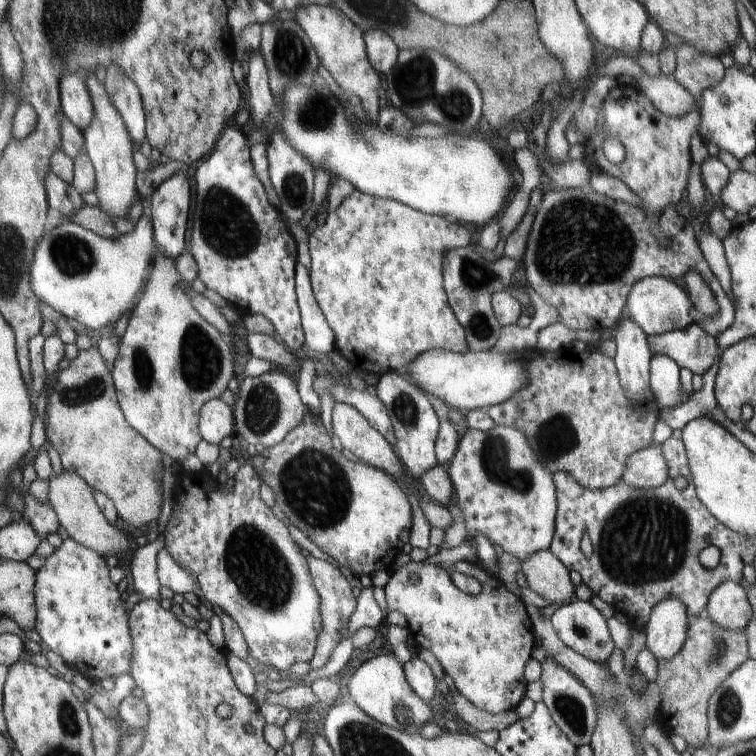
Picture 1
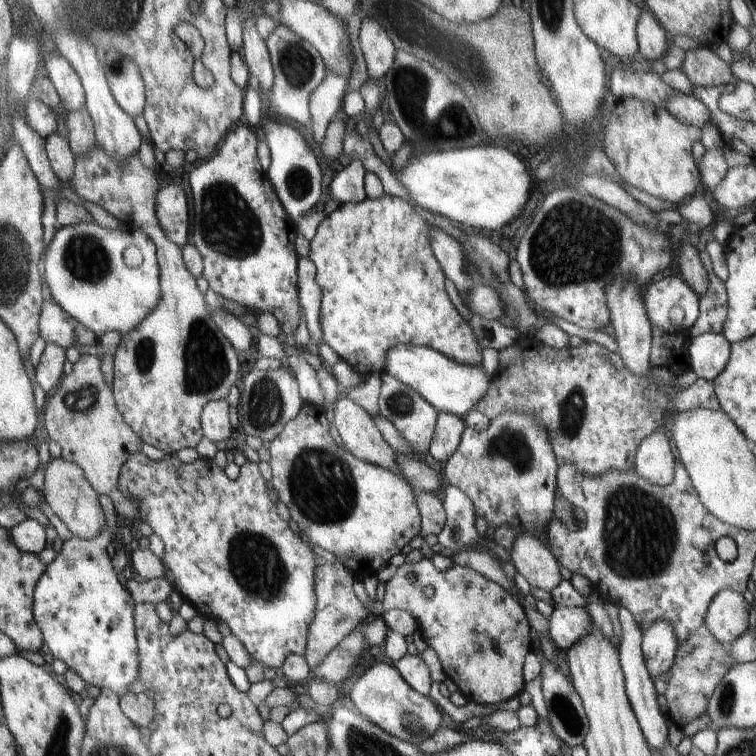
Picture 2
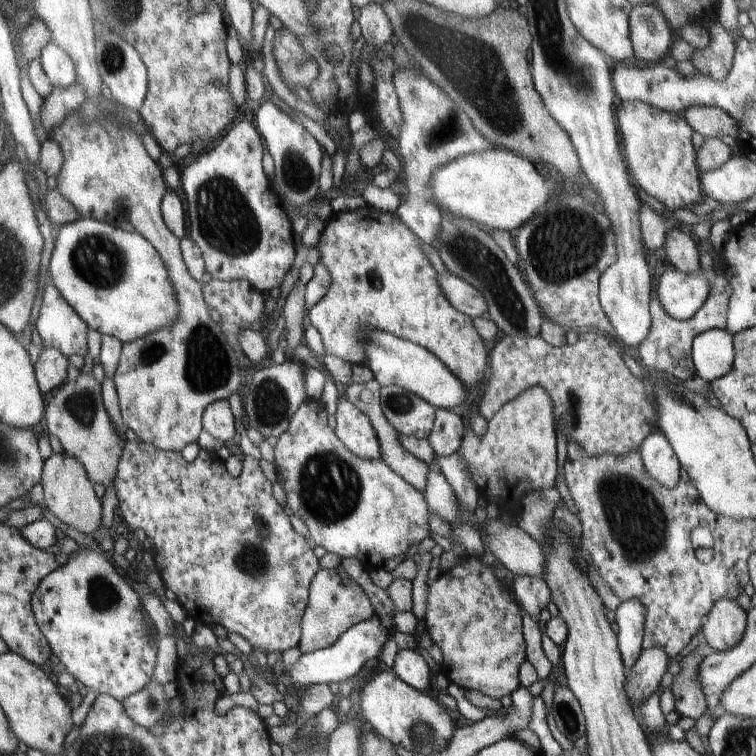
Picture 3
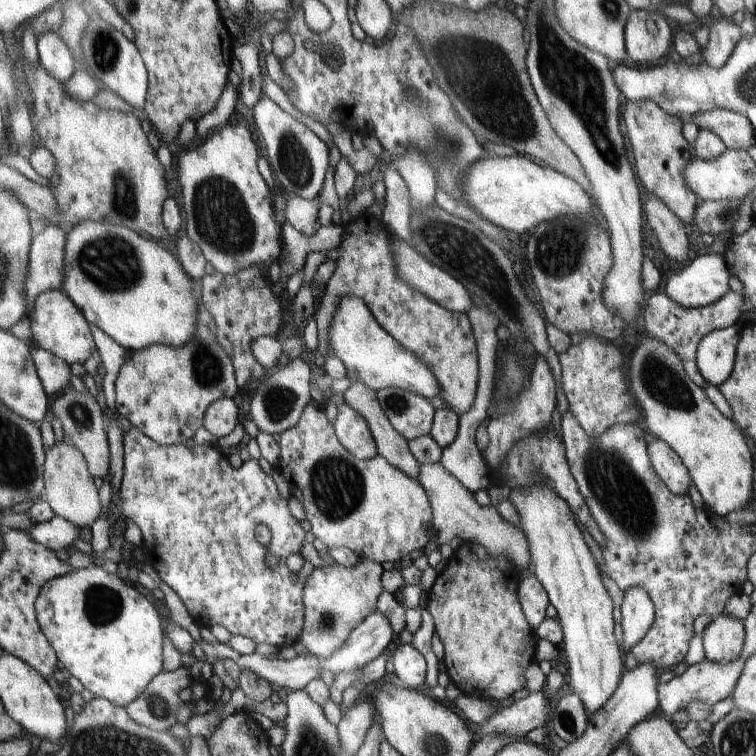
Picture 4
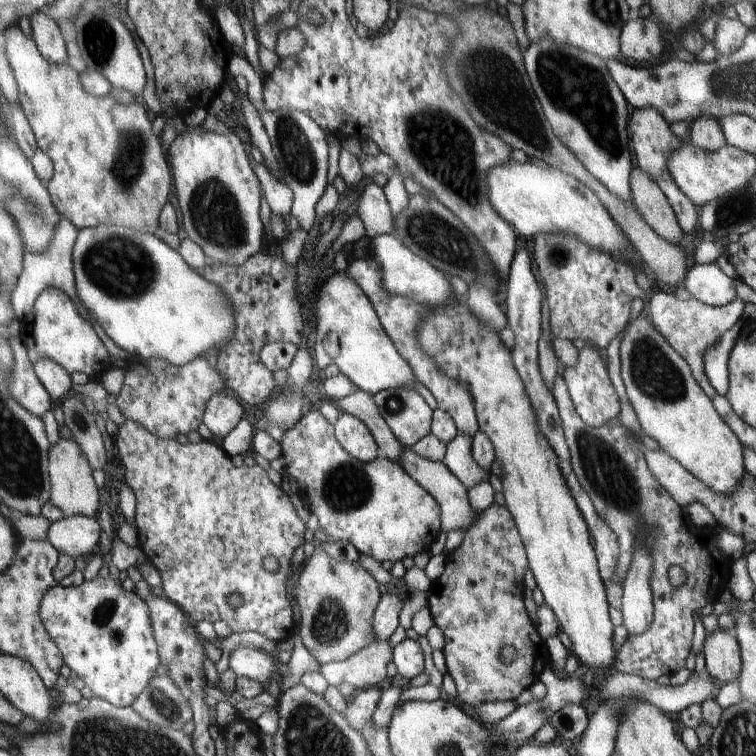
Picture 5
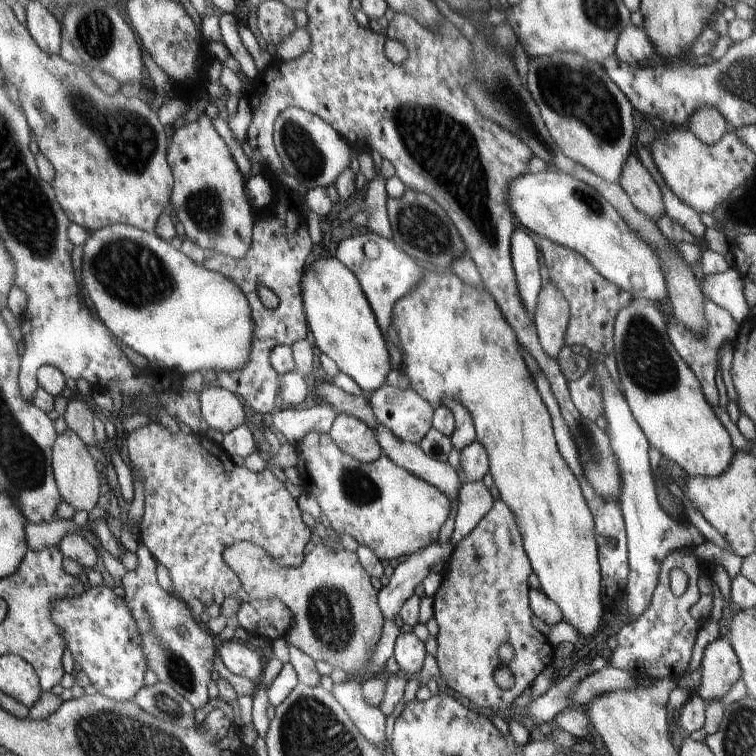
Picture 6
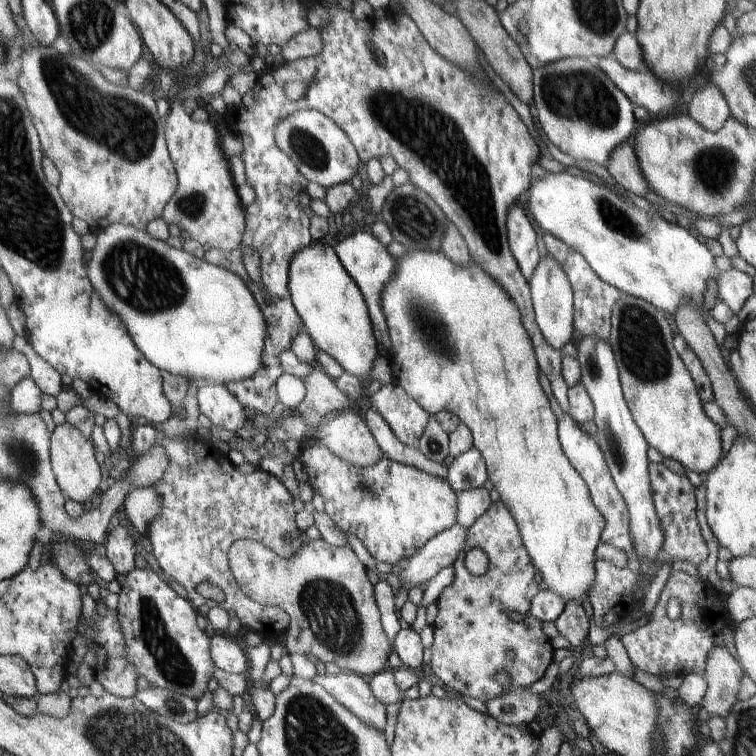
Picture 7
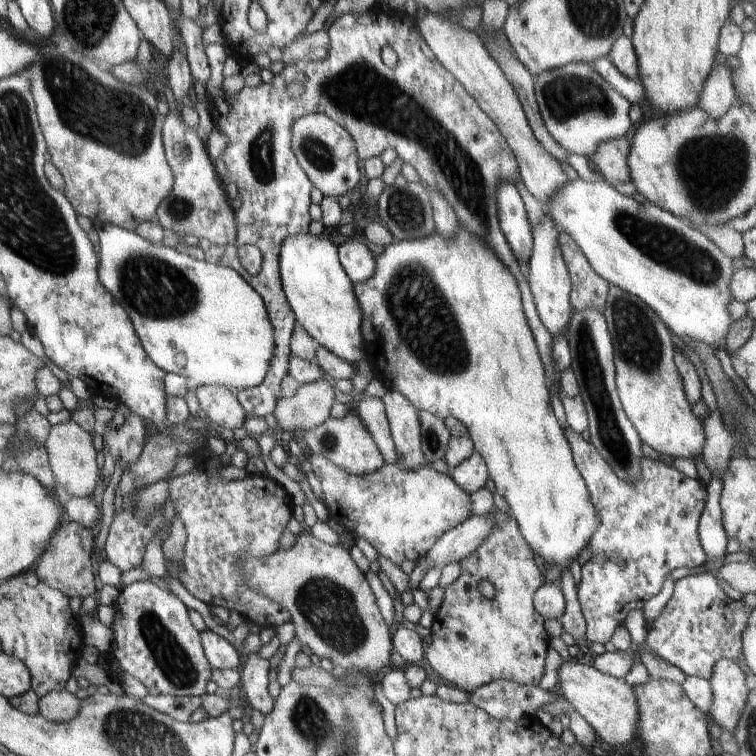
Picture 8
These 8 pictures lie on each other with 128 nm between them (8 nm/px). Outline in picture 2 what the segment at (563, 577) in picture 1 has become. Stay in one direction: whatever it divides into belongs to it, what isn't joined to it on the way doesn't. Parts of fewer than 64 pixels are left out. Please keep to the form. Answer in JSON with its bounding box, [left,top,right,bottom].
[510,534,560,592]

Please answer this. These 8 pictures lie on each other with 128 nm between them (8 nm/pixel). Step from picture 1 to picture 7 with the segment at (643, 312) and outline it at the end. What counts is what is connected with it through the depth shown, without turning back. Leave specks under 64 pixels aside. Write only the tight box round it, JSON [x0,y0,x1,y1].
[716,268,754,314]

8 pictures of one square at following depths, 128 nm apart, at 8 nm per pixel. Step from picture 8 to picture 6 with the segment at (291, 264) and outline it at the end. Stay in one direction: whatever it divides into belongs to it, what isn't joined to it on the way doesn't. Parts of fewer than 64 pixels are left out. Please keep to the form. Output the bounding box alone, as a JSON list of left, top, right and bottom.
[300,258,392,392]

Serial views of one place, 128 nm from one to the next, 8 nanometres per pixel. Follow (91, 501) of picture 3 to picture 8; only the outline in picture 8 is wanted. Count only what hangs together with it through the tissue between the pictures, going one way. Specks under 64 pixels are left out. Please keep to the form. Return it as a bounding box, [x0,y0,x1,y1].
[45,420,102,497]

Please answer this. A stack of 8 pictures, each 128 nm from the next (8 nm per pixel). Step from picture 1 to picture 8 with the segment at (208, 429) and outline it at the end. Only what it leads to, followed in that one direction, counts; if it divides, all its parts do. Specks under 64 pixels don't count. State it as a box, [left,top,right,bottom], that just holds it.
[196,385,246,428]

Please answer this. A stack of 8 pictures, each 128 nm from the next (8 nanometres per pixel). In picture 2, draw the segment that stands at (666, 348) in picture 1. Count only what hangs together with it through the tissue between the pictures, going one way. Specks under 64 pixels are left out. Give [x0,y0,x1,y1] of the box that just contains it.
[687,333,731,381]

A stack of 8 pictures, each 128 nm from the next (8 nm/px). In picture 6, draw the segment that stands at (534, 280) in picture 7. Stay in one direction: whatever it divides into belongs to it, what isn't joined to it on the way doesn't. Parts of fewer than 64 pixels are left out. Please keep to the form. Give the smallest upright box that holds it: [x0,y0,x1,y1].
[534,280,570,360]

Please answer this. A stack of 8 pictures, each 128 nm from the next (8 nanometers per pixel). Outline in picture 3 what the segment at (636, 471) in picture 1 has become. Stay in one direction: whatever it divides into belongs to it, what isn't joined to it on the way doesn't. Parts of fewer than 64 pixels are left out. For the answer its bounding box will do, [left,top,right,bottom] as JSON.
[639,433,681,490]

